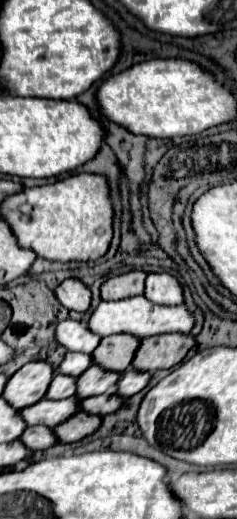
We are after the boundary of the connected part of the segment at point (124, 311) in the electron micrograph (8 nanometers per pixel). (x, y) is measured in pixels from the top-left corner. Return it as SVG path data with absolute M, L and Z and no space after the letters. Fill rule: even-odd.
M132 296L132 298L124 298L124 300L116 300L116 302L100 302L98 308L94 310L88 326L90 330L94 330L96 334L102 336L110 336L110 334L120 334L120 332L128 332L134 336L156 336L156 334L166 334L166 332L192 332L196 324L196 318L192 314L192 310L186 304L178 304L178 306L160 306L150 302L146 296Z

